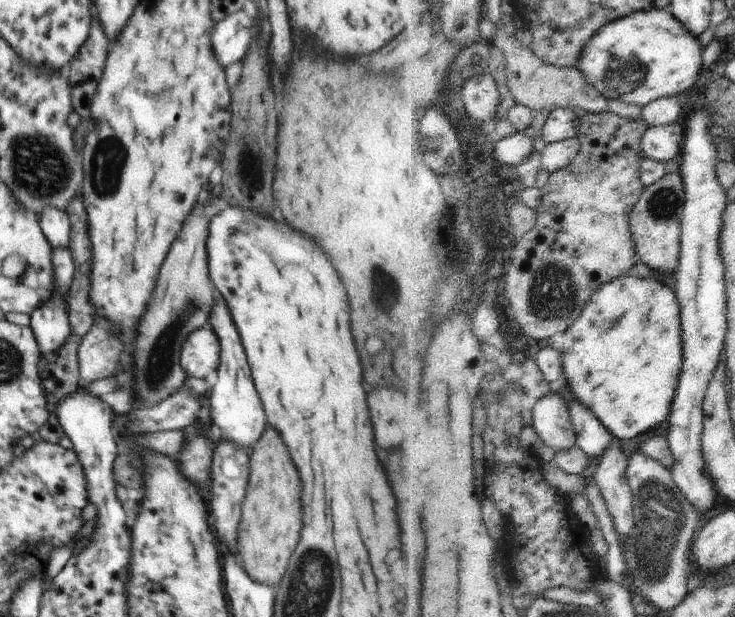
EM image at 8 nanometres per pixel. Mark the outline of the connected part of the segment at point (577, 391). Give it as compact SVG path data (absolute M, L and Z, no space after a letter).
M629 275L605 284L593 296L578 322L560 339L564 375L575 399L591 408L616 438L634 440L669 421L685 363L682 313L676 290L652 277L642 279Z

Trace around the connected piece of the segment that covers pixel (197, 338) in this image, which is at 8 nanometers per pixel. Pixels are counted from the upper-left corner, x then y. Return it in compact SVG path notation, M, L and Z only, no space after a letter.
M196 329L182 344L180 366L187 377L206 378L219 365L220 343L215 332Z

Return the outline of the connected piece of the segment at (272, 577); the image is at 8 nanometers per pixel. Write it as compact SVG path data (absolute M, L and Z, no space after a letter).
M276 430L264 432L250 452L249 481L246 500L241 506L242 520L238 528L238 552L242 566L257 583L279 586L288 562L298 546L302 528L300 478Z

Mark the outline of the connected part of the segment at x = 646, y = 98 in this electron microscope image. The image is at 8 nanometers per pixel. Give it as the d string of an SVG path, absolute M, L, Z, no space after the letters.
M667 9L640 11L607 24L597 32L594 40L586 43L578 64L590 84L609 99L623 100L631 105L645 107L662 97L678 97L700 82L704 50L702 42L682 21Z

